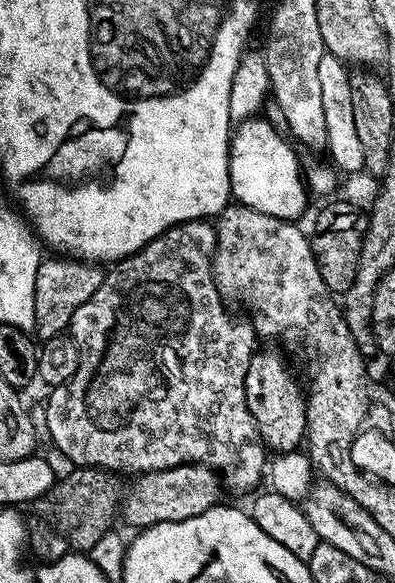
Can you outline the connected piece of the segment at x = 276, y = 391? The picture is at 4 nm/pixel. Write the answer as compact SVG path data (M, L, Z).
M258 350L251 357L245 378L247 409L255 421L261 442L270 452L296 451L307 435L305 417L306 392L297 384L297 379L285 368L285 359L277 351Z

